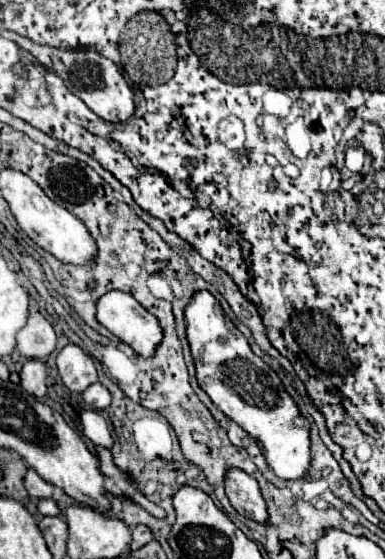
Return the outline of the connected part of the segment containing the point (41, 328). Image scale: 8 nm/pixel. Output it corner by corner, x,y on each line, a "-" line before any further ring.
30,313
28,323
18,333
18,351
26,359
44,361
56,349
56,333
42,313

